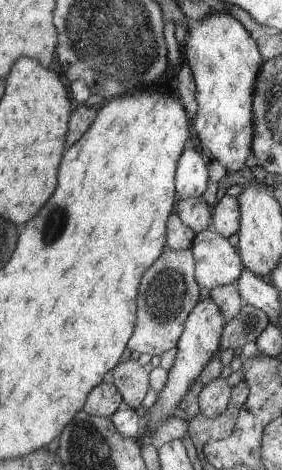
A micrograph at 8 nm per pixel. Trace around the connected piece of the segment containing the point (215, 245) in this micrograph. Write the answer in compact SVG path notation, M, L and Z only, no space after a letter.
M215 230L196 234L190 251L197 261L198 284L207 290L235 283L245 269L239 251Z

